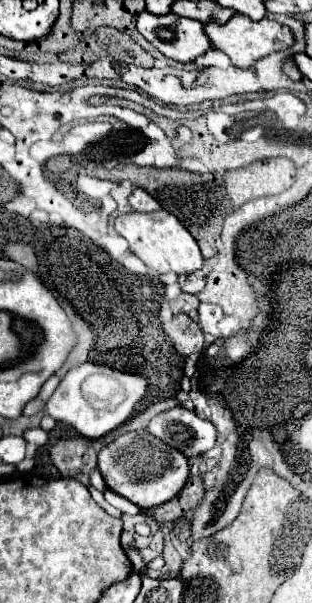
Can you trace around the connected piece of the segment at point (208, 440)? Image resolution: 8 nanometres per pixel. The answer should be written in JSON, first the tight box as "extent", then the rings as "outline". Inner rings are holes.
{"extent":[147,406,217,458],"outline":[[[183,406],[157,414],[149,422],[147,430],[187,458],[205,454],[215,446],[217,438],[217,430],[209,420],[199,418],[195,412]]]}

